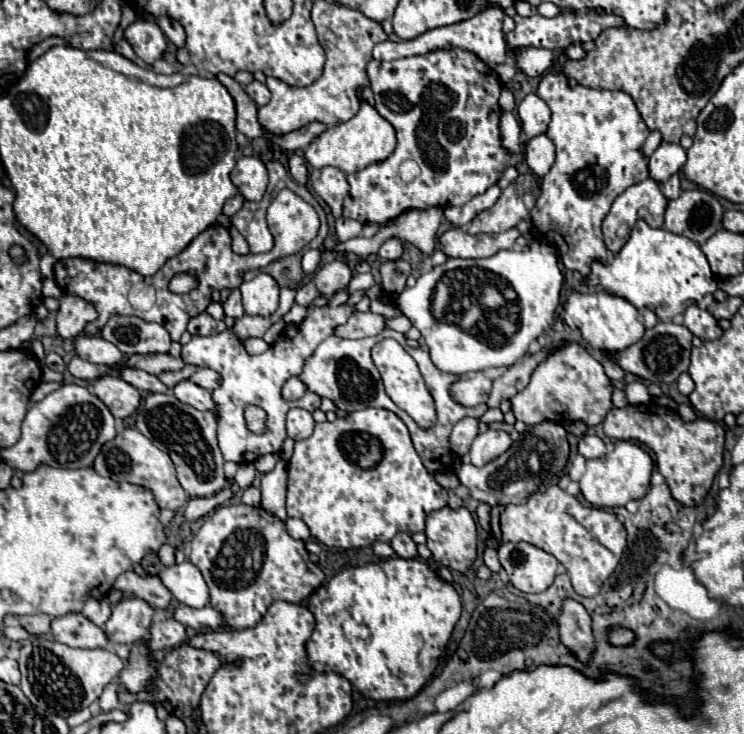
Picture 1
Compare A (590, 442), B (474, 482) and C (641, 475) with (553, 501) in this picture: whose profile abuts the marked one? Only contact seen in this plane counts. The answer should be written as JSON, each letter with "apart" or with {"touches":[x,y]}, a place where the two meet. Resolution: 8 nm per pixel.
{"A":"apart","B":{"touches":[521,502]},"C":{"touches":[595,506]}}

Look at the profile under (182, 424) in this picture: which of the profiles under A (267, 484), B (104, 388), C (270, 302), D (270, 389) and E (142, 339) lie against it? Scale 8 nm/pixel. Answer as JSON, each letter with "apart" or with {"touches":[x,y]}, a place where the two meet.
{"A":"apart","B":{"touches":[139,405]},"C":"apart","D":{"touches":[218,443]},"E":"apart"}

